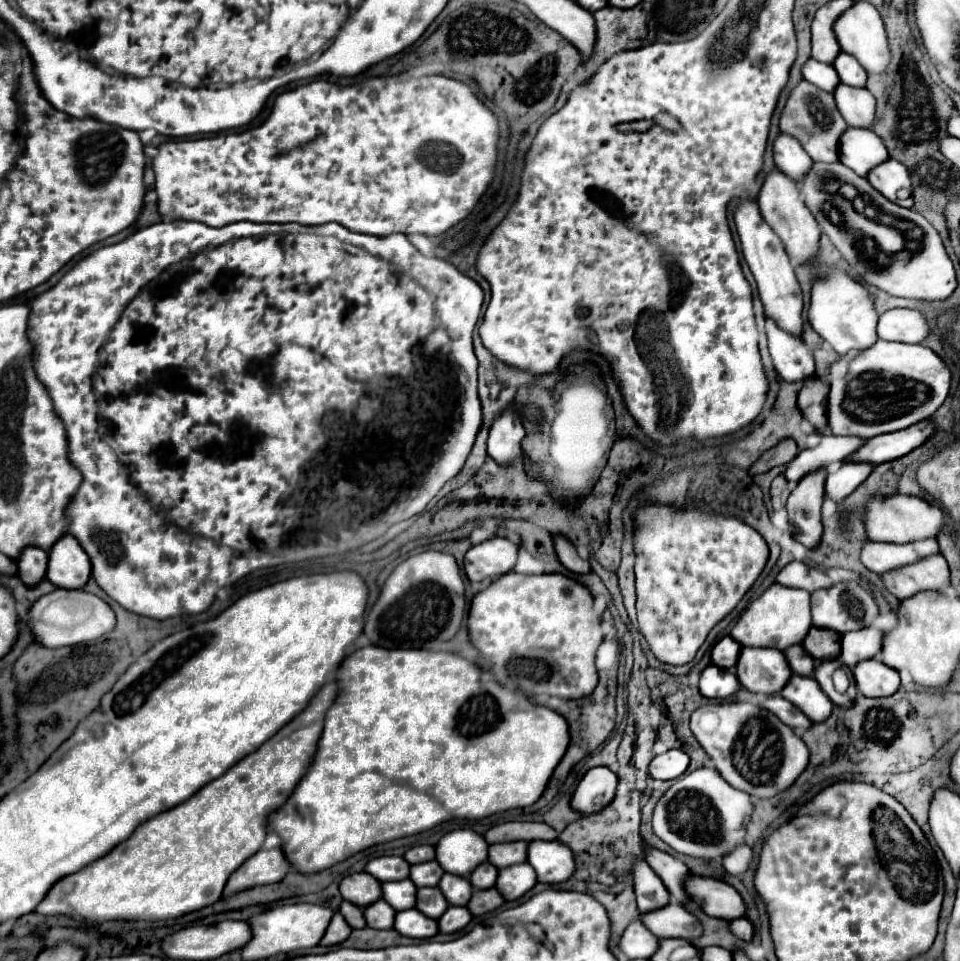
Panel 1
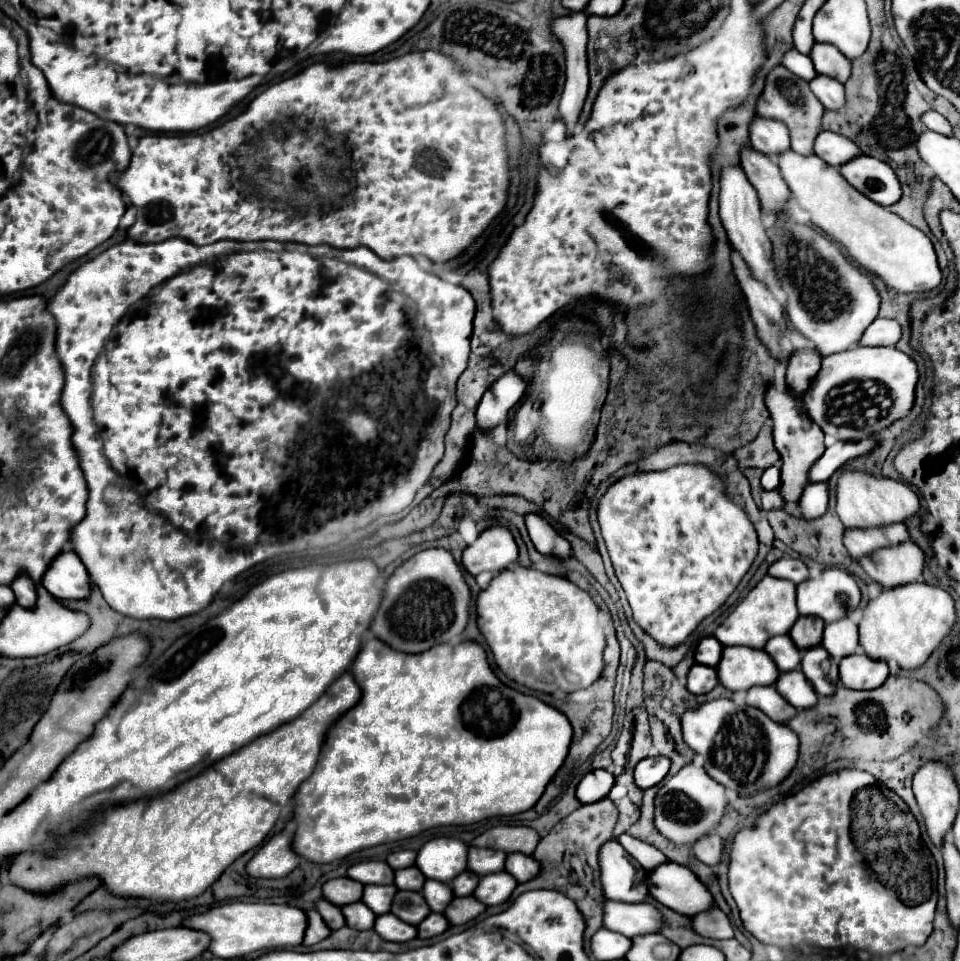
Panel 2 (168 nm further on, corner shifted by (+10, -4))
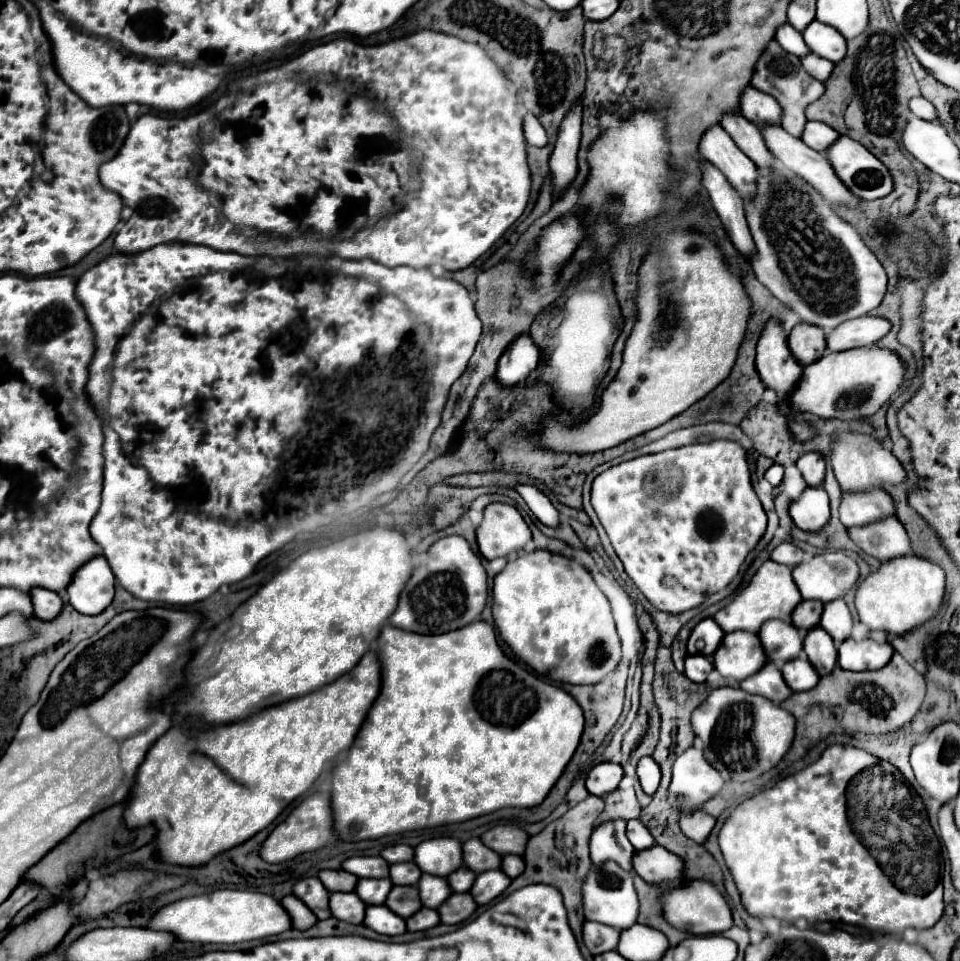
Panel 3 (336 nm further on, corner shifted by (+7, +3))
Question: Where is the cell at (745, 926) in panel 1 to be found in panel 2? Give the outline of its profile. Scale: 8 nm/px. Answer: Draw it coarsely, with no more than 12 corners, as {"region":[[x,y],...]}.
{"region":[[720,908],[696,914],[694,930],[700,936],[734,938],[734,930]]}

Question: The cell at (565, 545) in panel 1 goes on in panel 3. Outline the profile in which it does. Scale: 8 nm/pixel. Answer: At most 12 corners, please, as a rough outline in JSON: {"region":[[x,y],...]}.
{"region":[[517,485],[535,517],[547,527],[559,525],[549,497],[533,485]]}

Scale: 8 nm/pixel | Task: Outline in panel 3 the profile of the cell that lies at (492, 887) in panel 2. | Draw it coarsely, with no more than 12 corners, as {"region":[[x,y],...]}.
{"region":[[501,869],[475,877],[469,893],[477,905],[487,905],[509,887]]}

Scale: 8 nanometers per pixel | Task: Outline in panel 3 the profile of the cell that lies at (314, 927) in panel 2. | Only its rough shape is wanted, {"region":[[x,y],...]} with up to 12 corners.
{"region":[[293,895],[281,899],[297,929],[309,929],[317,917]]}

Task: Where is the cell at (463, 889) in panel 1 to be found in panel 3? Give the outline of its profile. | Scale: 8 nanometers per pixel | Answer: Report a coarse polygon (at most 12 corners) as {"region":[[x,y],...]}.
{"region":[[423,875],[417,883],[421,903],[437,909],[451,895],[447,879]]}

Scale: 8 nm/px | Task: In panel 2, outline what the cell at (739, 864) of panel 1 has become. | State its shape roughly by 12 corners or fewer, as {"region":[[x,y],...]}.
{"region":[[708,834],[694,844],[694,854],[708,866],[718,866],[724,840]]}

